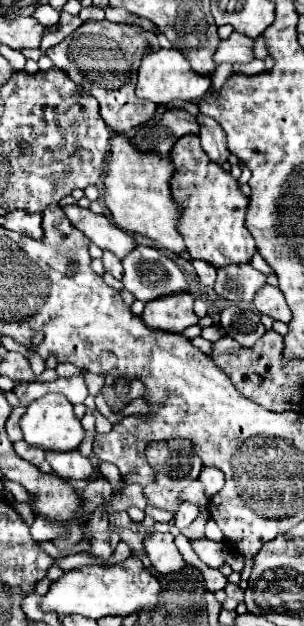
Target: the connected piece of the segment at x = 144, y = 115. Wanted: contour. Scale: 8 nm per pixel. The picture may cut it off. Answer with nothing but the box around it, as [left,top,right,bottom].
[46,20,160,134]

